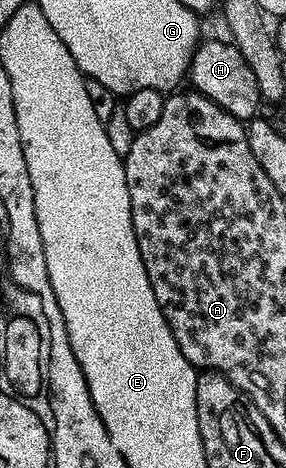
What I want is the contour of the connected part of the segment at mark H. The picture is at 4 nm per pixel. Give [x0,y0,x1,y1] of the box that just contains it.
[188,40,264,123]

